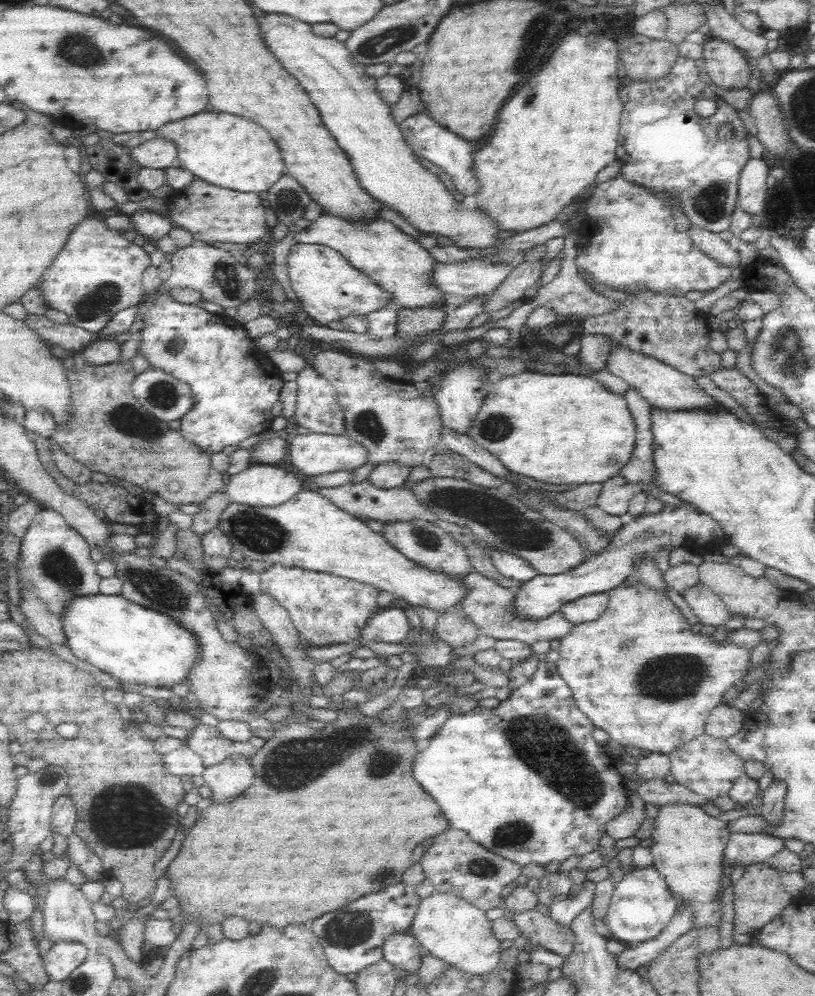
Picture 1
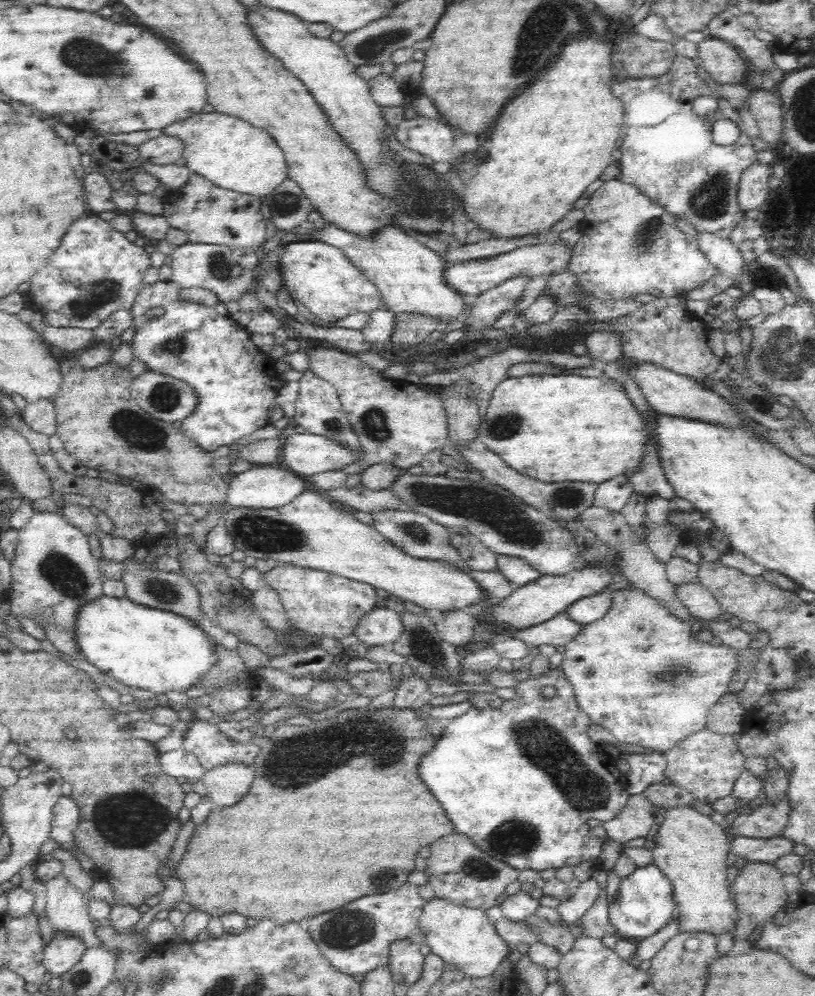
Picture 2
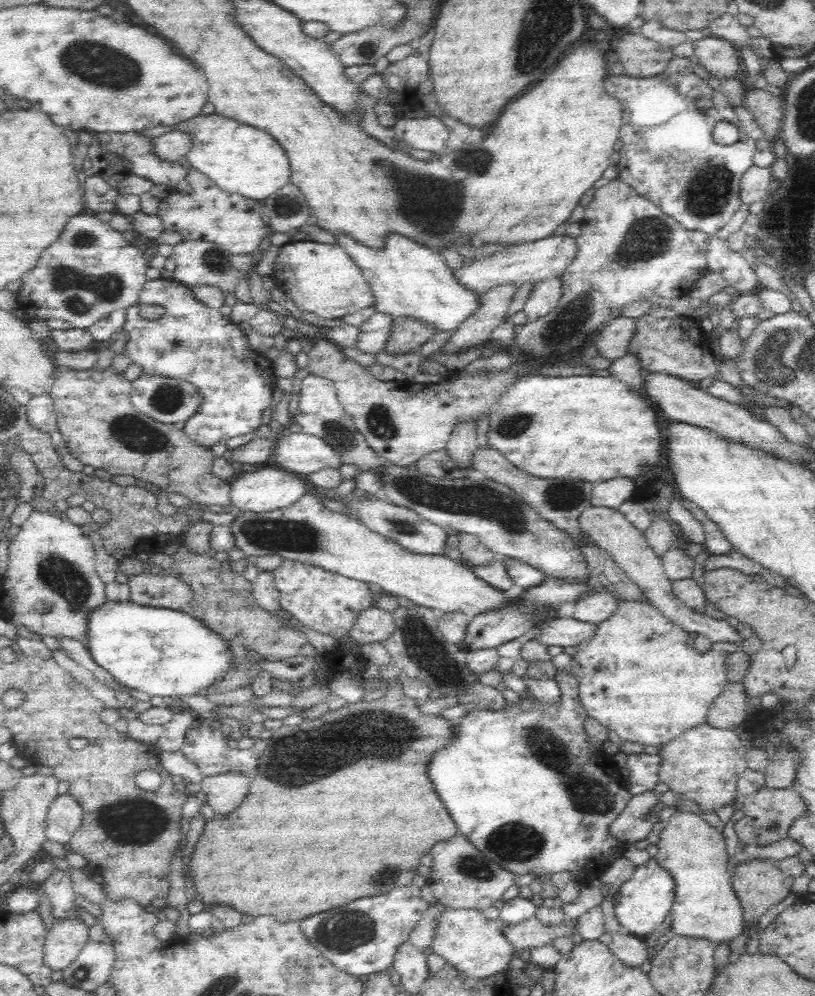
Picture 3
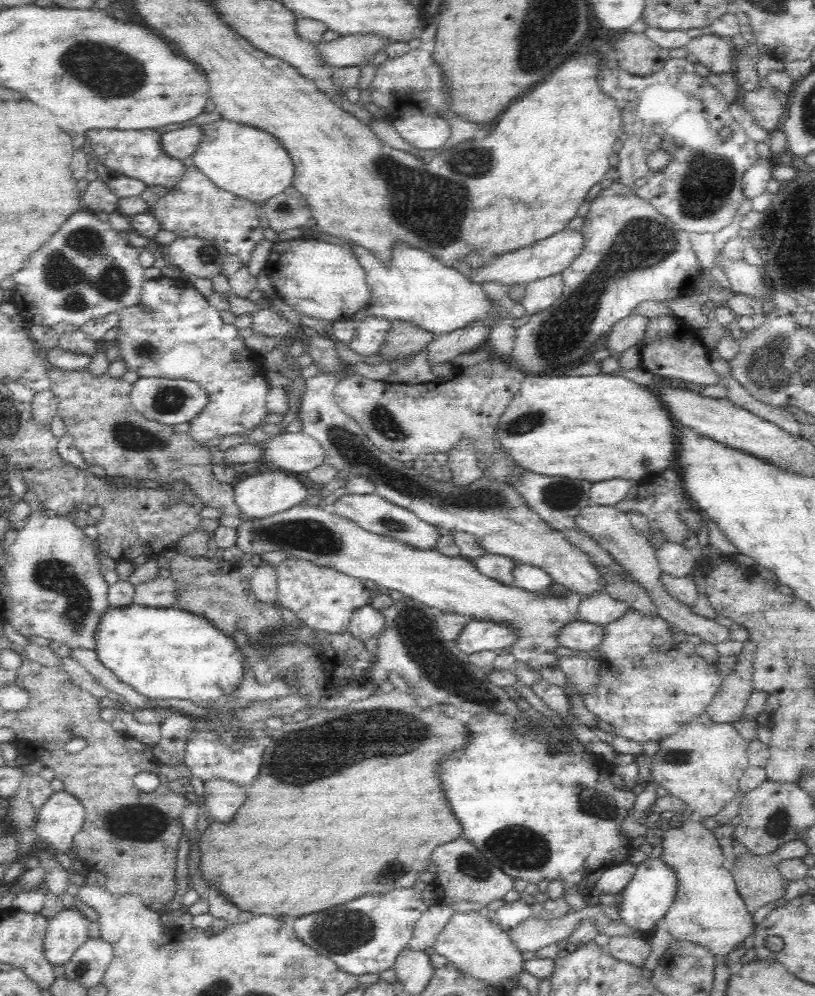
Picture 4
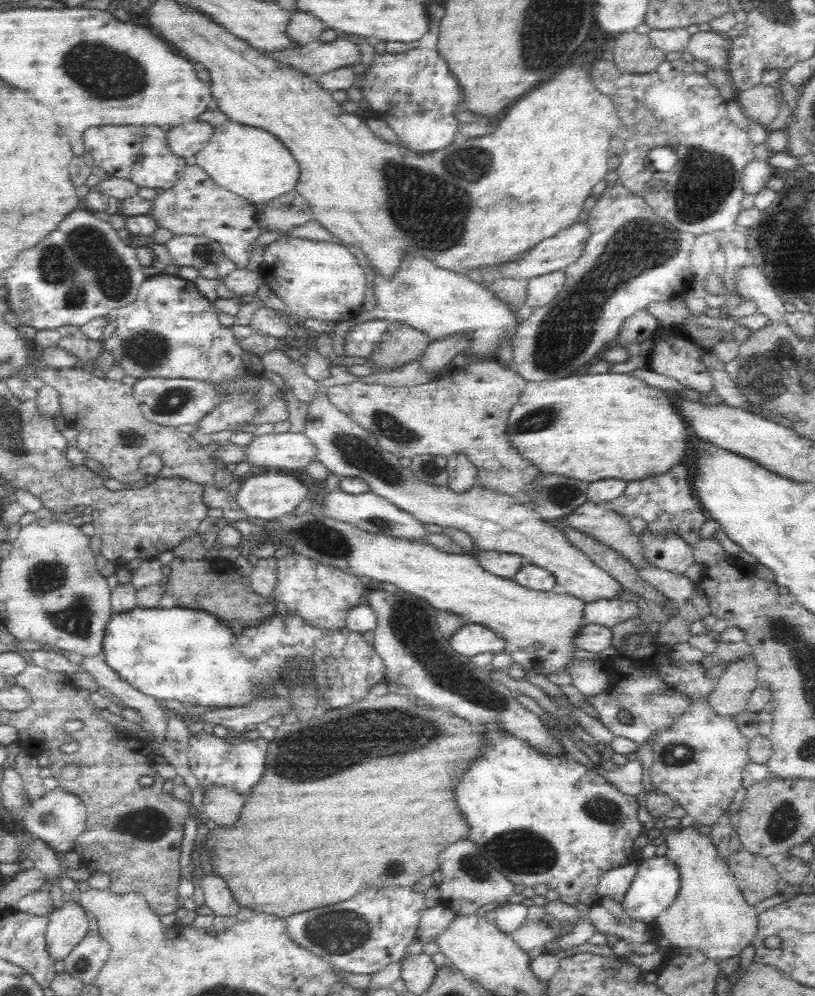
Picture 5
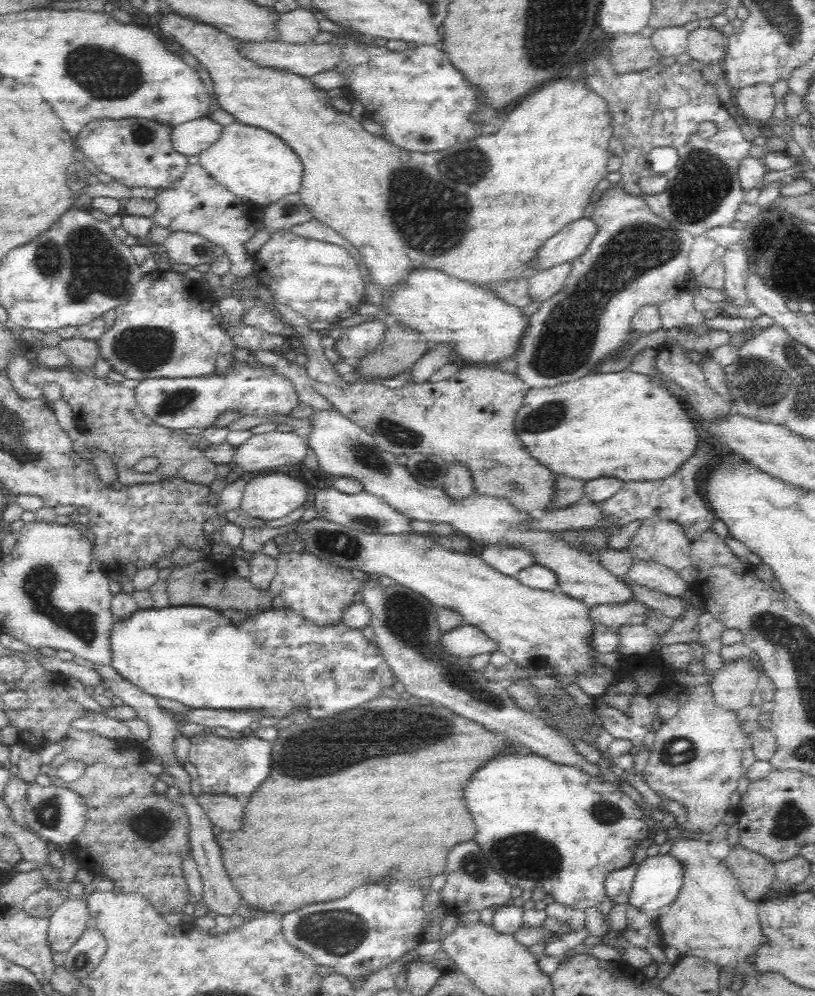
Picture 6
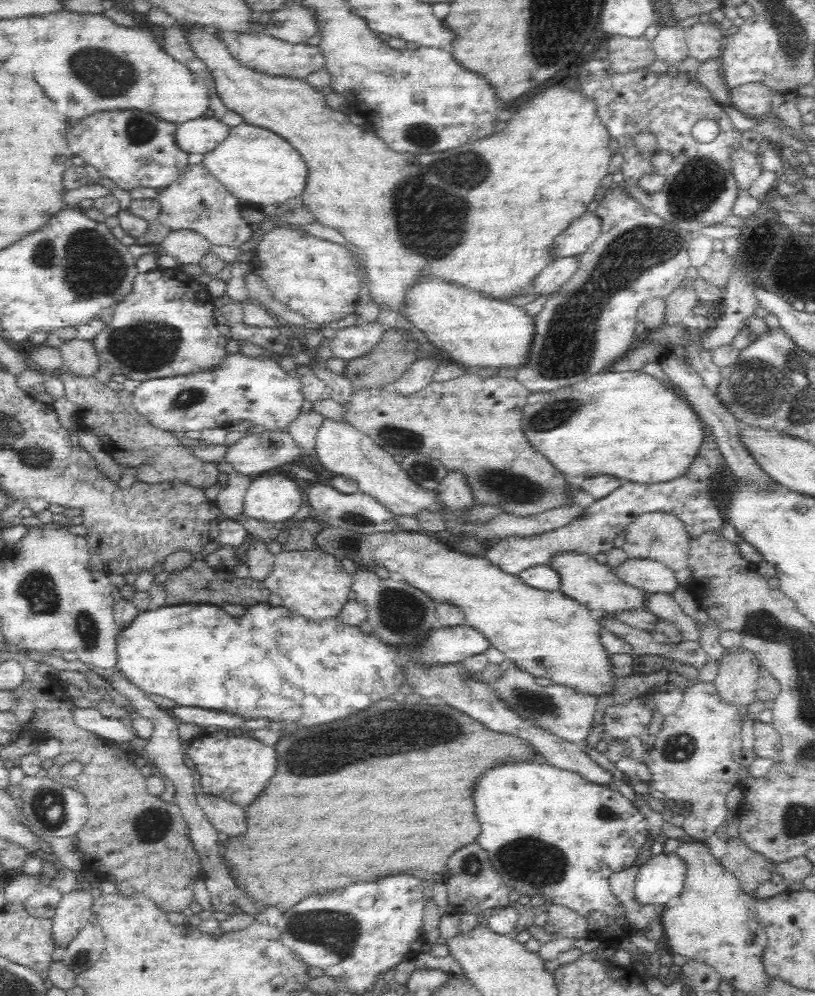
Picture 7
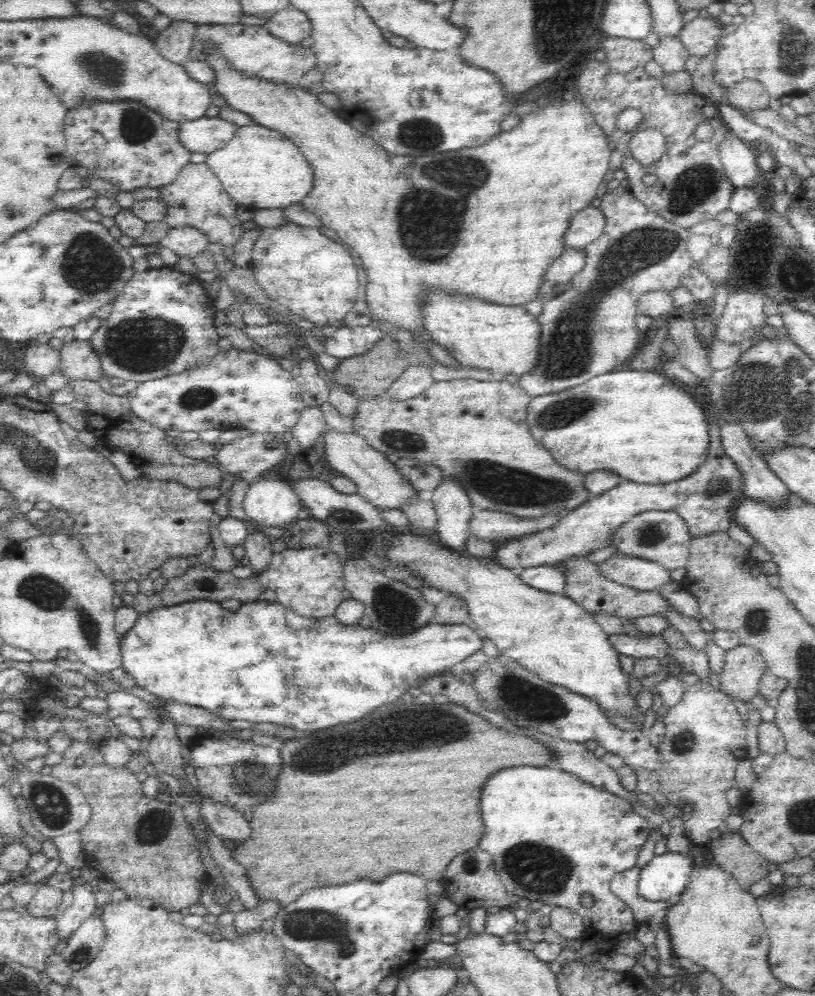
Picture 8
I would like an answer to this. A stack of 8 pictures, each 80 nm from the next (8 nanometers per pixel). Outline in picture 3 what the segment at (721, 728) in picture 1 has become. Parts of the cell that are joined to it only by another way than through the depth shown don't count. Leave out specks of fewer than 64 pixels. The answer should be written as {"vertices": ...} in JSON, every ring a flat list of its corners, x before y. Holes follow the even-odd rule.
{"vertices":[[727,680,726,687,713,700,706,721,714,728,728,728,743,725,747,720,749,696,743,680]]}

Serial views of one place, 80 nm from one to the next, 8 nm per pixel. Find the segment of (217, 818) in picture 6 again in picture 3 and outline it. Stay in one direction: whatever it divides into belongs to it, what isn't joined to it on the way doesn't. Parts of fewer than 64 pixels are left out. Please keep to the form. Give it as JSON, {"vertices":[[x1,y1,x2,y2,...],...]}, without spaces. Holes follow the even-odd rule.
{"vertices":[[220,774,203,778,202,799,212,807,214,816,224,817,244,802,250,782,248,776,240,774]]}

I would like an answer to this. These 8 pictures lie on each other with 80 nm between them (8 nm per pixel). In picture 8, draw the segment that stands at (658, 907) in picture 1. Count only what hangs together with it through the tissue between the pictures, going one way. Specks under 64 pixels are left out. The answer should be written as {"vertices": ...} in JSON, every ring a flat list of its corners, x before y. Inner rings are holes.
{"vertices":[[667,852,655,858,644,868,639,880,641,898,658,902,681,896,694,870,690,854]]}

